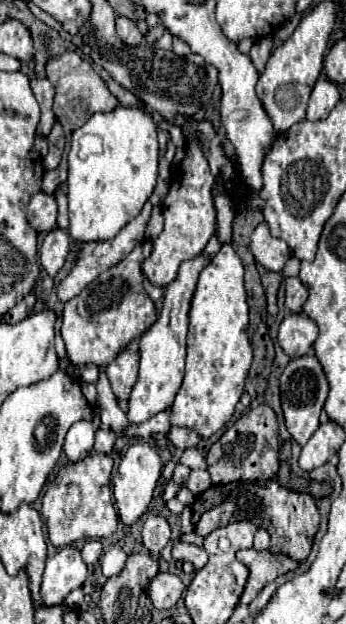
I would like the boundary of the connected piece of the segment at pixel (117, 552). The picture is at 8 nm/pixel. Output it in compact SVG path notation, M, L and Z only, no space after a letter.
M111 546L105 550L103 558L101 558L101 568L103 568L103 574L107 578L111 576L117 576L121 572L121 568L125 566L125 560L127 560L127 554L119 548L119 546Z

